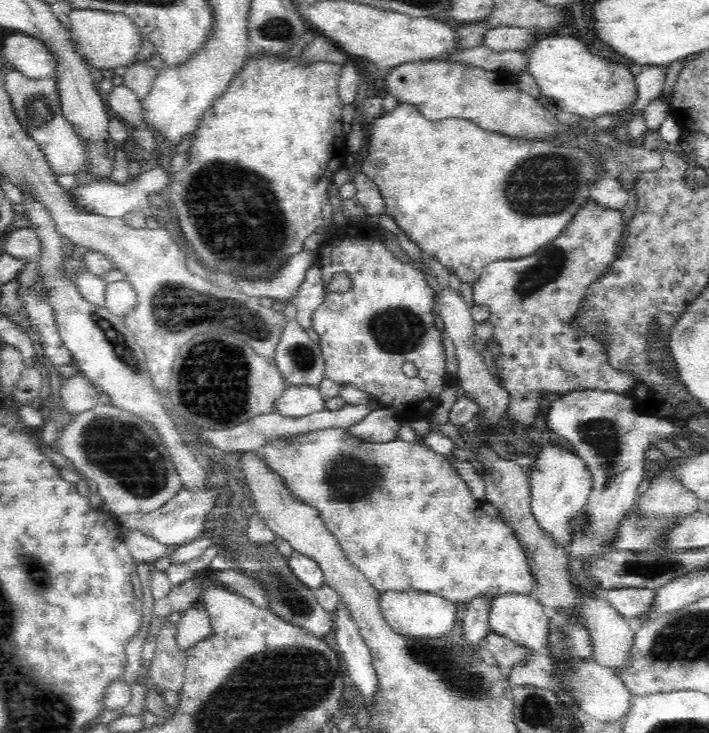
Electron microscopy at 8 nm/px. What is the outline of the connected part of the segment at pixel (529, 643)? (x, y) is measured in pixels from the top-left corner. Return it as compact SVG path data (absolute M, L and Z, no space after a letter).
M500 594L490 600L489 629L500 636L508 637L520 646L540 650L548 644L548 615L544 605L536 601L532 594Z

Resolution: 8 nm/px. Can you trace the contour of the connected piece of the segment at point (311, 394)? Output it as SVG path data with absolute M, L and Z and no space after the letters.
M289 385L288 390L277 400L277 412L282 416L300 418L326 409L325 402L316 387Z

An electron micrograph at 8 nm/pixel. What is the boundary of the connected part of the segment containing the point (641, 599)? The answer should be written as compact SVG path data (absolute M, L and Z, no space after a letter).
M620 588L604 591L605 599L633 625L635 623L639 625L638 618L650 610L654 596L656 592L650 588Z

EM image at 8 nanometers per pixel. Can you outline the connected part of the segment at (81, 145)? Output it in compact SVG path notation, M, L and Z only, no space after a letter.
M13 70L5 76L5 88L11 96L18 120L44 152L54 174L80 174L90 172L89 144L87 138L81 138L74 125L62 114L62 105L56 77L43 79L26 78L21 72Z

